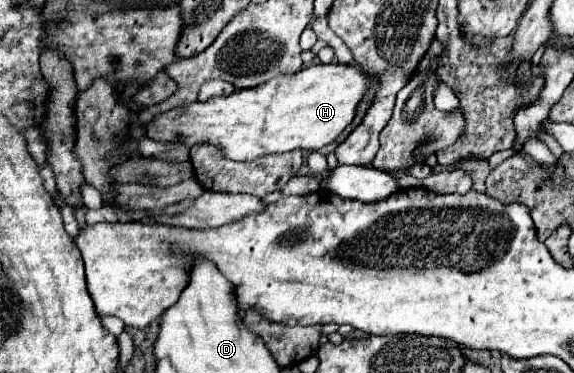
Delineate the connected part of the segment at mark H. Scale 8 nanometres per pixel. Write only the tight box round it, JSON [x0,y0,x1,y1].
[146,63,368,161]

